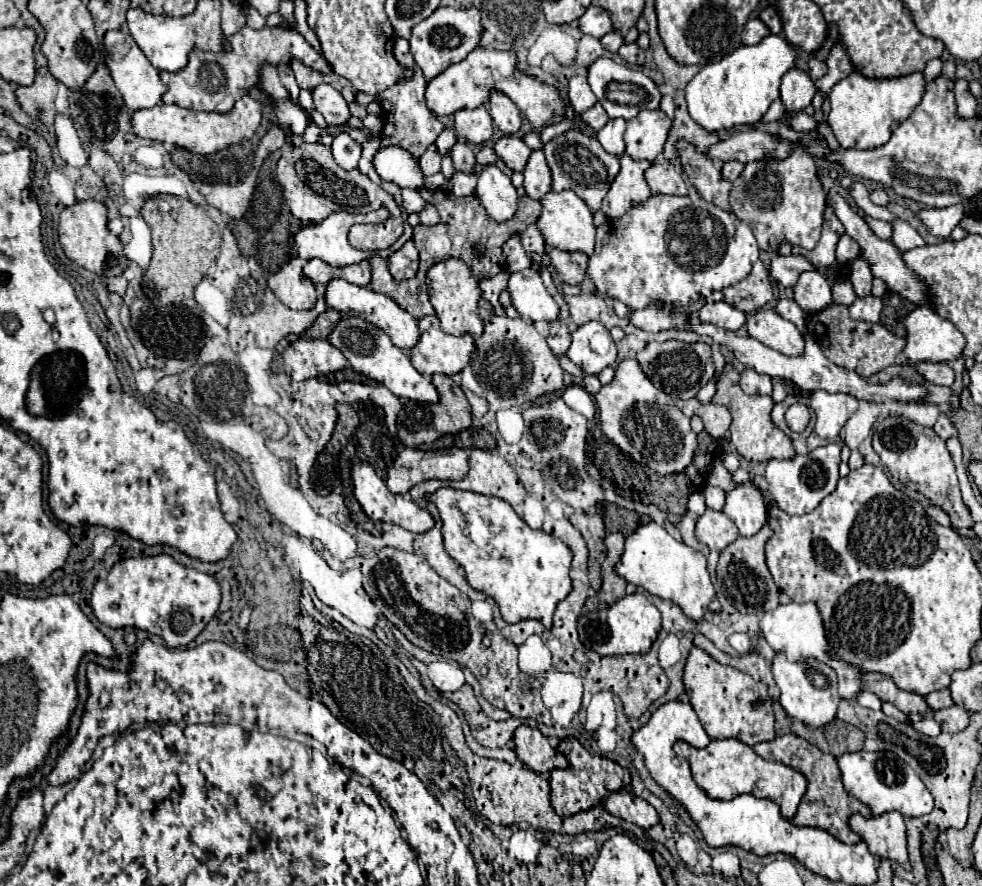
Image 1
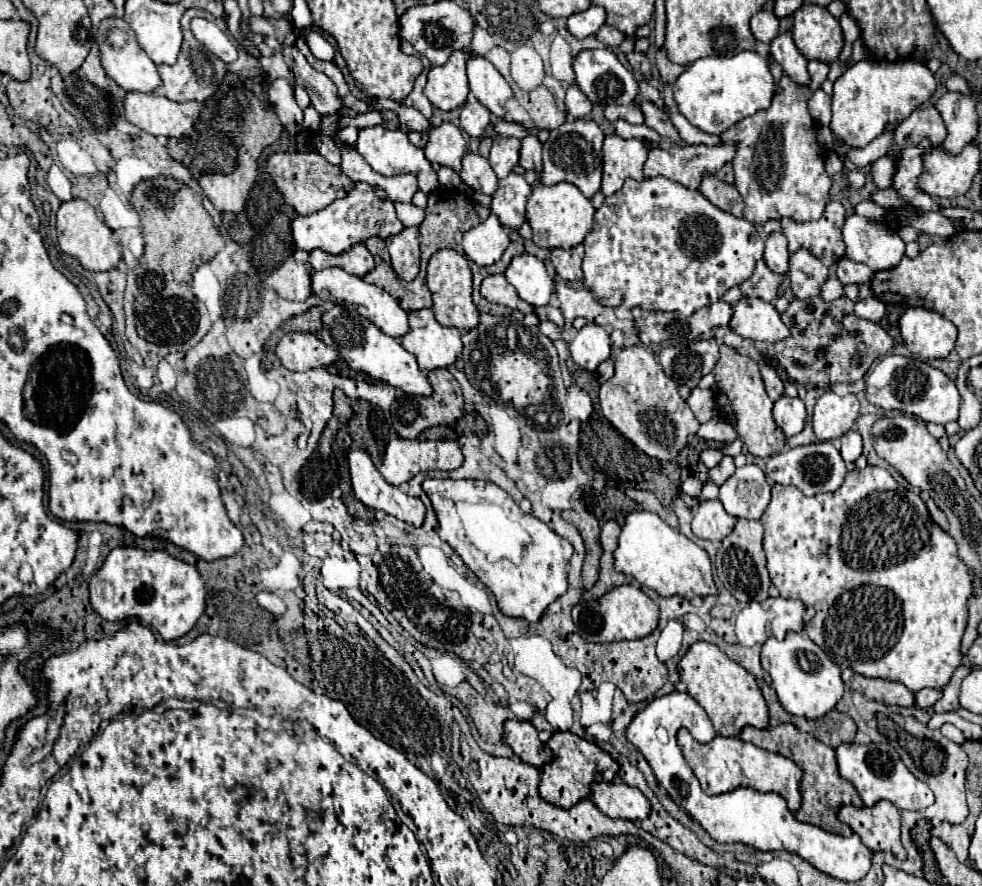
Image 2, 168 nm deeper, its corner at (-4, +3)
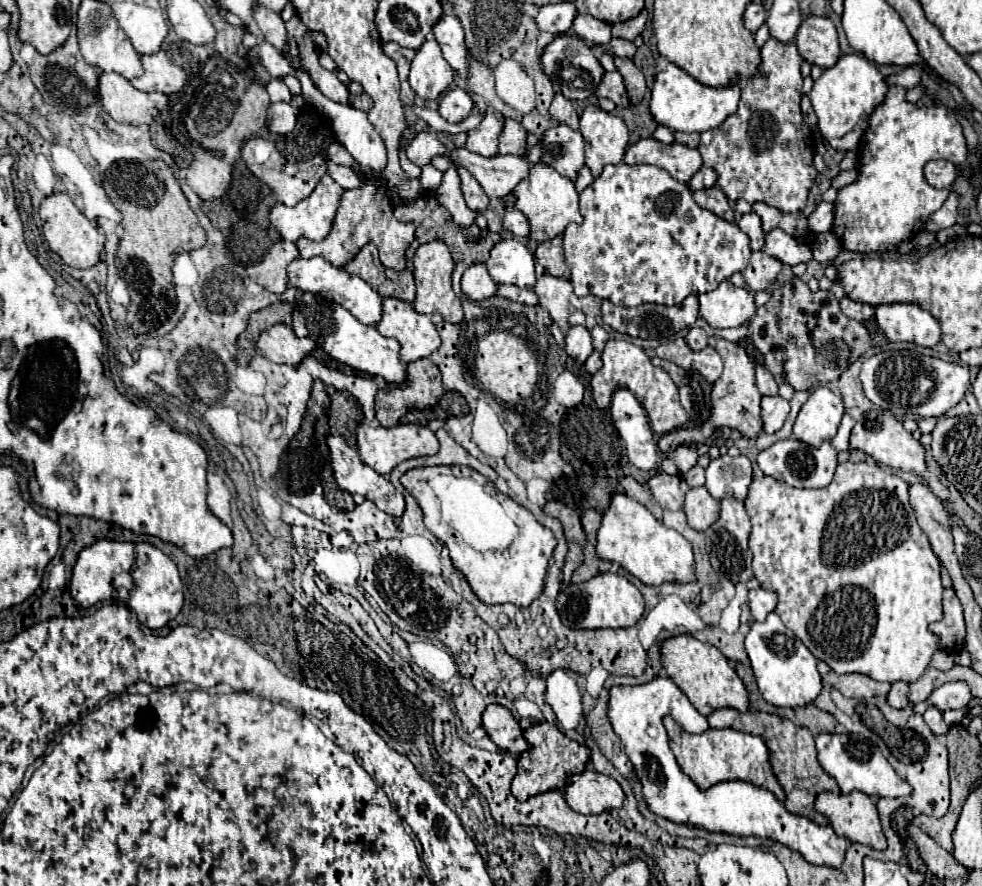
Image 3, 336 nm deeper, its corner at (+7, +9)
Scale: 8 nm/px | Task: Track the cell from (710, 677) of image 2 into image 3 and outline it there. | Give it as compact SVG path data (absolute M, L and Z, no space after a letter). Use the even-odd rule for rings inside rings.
M675 635L661 643L661 663L675 685L689 697L691 705L701 713L709 715L721 707L733 707L741 713L749 711L749 695L727 657L709 643L697 641L693 635Z

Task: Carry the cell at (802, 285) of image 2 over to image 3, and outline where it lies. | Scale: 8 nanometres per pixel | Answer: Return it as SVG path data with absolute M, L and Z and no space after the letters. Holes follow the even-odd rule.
M773 229L765 235L763 253L779 259L785 265L797 265L797 263L809 263L811 261L809 247L799 245L797 239L787 235L783 229Z

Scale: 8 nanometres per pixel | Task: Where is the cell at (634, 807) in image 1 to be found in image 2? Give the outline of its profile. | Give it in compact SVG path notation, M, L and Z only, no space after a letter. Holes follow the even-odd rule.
M594 783L590 799L608 817L628 821L644 821L652 811L652 805L642 791L626 783Z

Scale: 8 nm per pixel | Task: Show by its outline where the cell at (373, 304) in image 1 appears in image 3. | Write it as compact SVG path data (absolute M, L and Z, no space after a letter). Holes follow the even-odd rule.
M299 257L299 259L291 261L287 267L287 279L289 279L291 287L297 287L301 291L309 291L309 293L321 295L329 301L335 301L337 305L345 307L357 321L361 321L365 325L377 325L377 321L381 319L383 299L377 295L377 291L373 291L359 275L351 275L345 269L333 267L323 257L311 257L311 259Z

